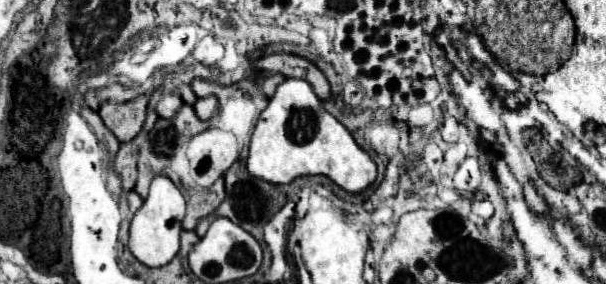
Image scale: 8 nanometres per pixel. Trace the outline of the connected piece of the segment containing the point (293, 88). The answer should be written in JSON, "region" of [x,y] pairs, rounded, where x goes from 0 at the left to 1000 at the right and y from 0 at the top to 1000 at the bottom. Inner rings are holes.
{"region":[[[472,278],[455,306],[452,342],[419,447],[406,595],[413,616],[452,651],[475,651],[502,616],[538,616],[574,680],[597,680],[620,630],[620,574],[614,553],[531,377],[531,356],[502,278]]]}

